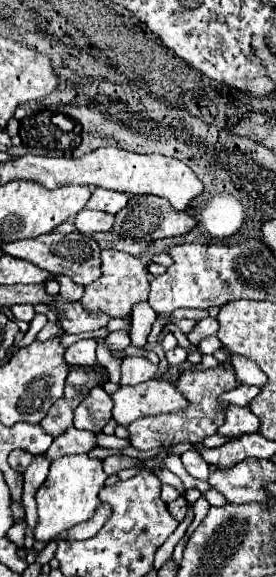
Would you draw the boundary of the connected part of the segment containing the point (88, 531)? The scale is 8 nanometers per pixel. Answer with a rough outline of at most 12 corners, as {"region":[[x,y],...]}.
{"region":[[100,504],[92,518],[72,526],[54,540],[86,540],[106,524],[110,506]]}

